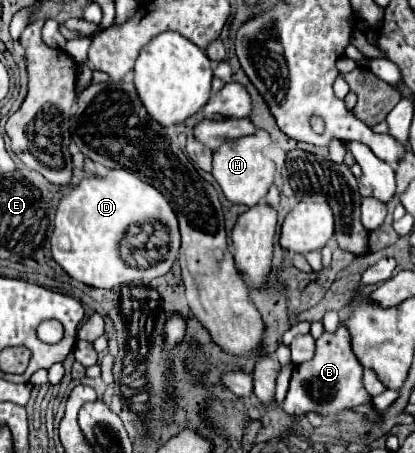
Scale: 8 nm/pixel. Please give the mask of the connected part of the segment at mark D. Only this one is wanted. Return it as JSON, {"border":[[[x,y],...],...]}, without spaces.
{"border":[[[111,169],[109,175],[101,179],[95,177],[83,179],[75,189],[71,189],[69,195],[65,195],[57,207],[55,231],[51,237],[51,251],[55,261],[73,279],[89,287],[103,287],[103,289],[165,275],[179,253],[179,245],[181,237],[179,237],[177,215],[173,213],[167,199],[155,187],[137,179],[133,173],[125,169]]]}

